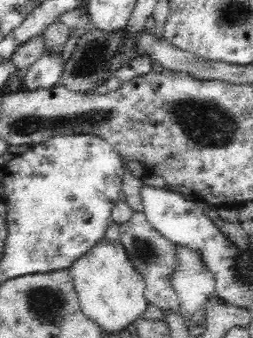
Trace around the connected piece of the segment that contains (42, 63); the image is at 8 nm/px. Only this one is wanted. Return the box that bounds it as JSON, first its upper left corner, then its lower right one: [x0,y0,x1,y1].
[20,49,64,91]

